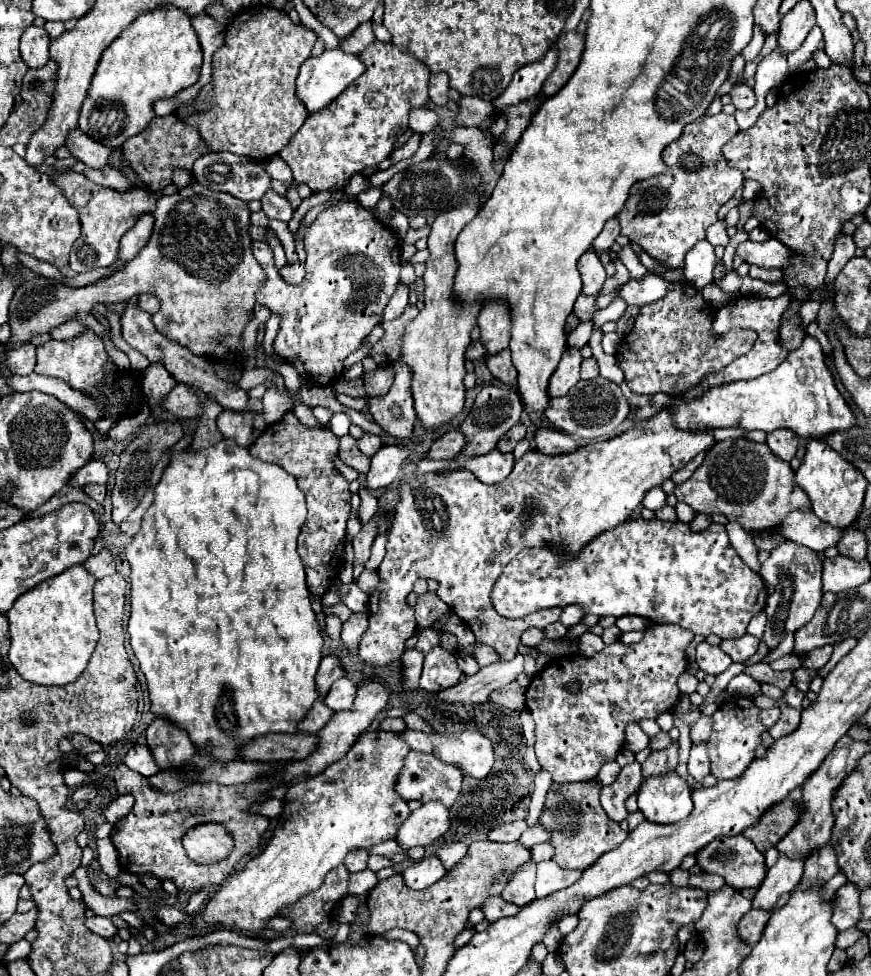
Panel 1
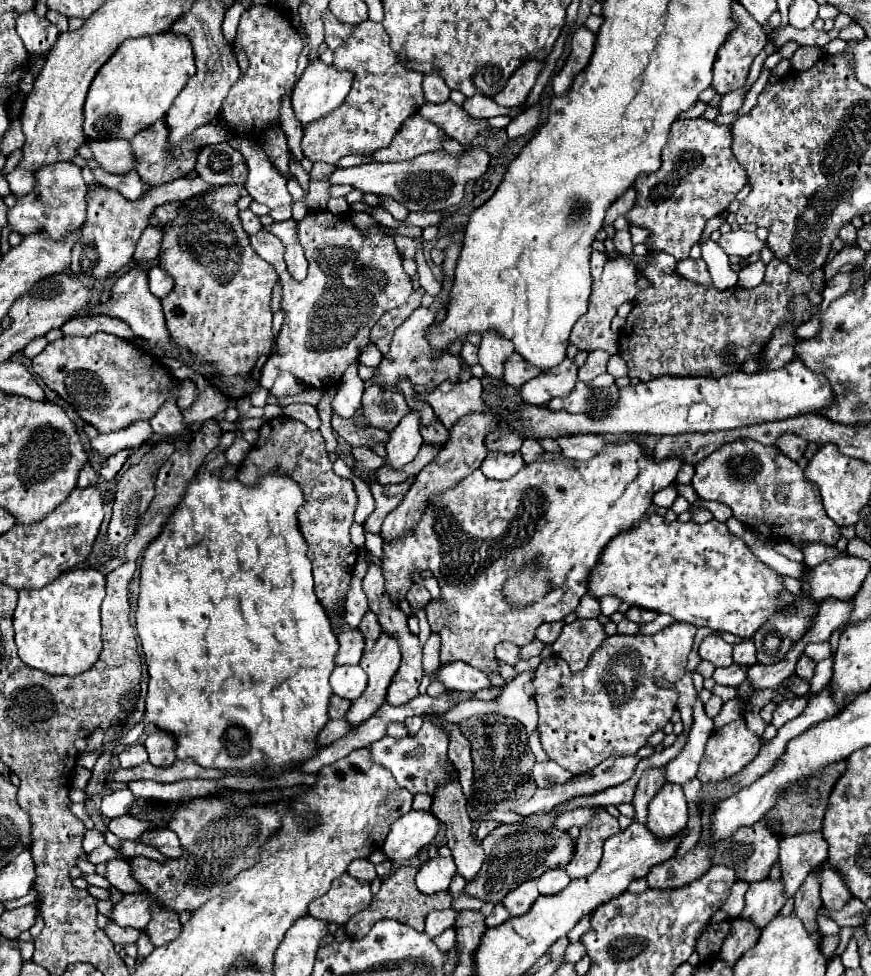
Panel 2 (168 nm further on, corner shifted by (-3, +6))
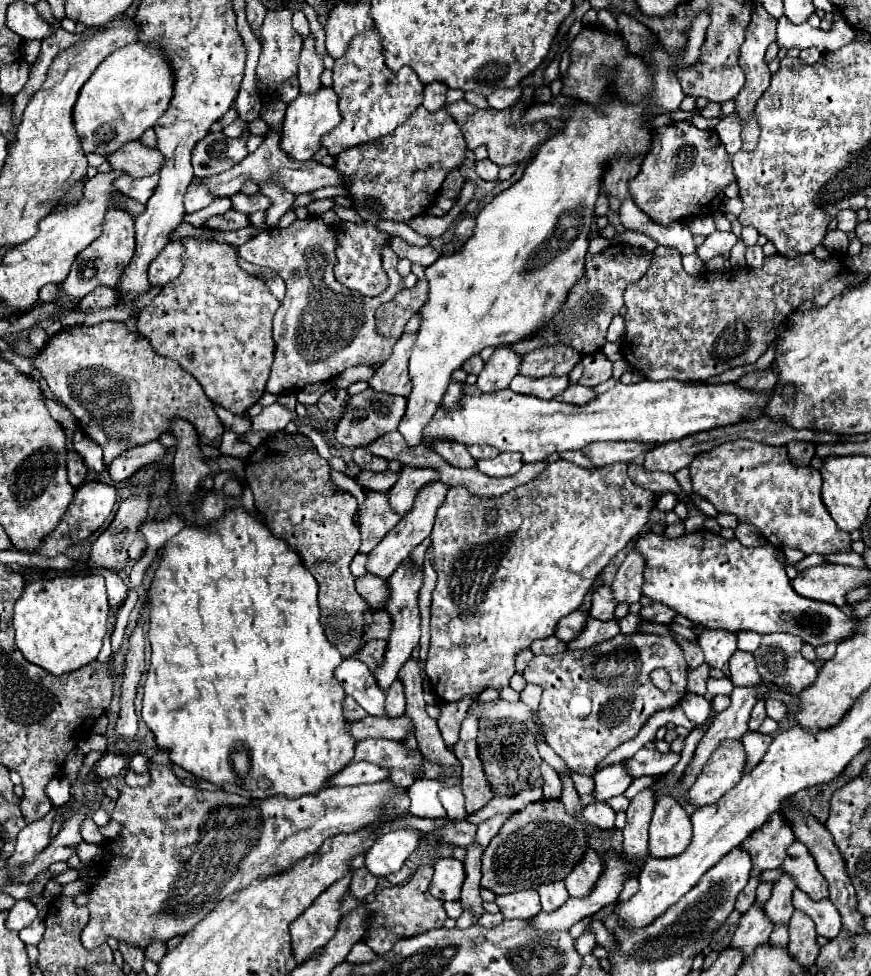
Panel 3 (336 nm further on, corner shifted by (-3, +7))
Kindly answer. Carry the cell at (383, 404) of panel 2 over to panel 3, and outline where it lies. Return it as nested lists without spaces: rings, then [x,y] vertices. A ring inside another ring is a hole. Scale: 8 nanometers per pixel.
[[[367,388],[365,392],[349,398],[349,402],[343,410],[343,416],[339,418],[339,422],[335,426],[335,440],[347,448],[367,446],[373,440],[377,440],[379,436],[397,430],[399,420],[403,418],[403,412],[405,412],[405,398],[403,396],[383,394],[383,392],[375,392],[375,390]]]

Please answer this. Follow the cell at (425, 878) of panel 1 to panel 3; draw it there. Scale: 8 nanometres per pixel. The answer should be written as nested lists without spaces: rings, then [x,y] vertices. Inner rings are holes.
[[[439,858],[435,864],[435,876],[429,884],[429,894],[439,900],[459,900],[465,880],[465,868],[455,858]]]

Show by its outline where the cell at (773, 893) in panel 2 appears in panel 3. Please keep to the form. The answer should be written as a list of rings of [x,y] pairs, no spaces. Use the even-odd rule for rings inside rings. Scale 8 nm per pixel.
[[[753,904],[739,922],[739,928],[731,940],[731,948],[739,948],[743,952],[743,958],[749,958],[757,946],[763,946],[769,942],[773,924],[767,920],[761,906]]]

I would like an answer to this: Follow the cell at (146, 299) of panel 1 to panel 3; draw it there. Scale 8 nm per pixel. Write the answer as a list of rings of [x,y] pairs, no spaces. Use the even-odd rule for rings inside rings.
[[[179,240],[167,242],[163,252],[159,252],[157,260],[149,264],[149,282],[153,286],[165,286],[167,282],[175,280],[181,272],[181,256],[183,244]]]

